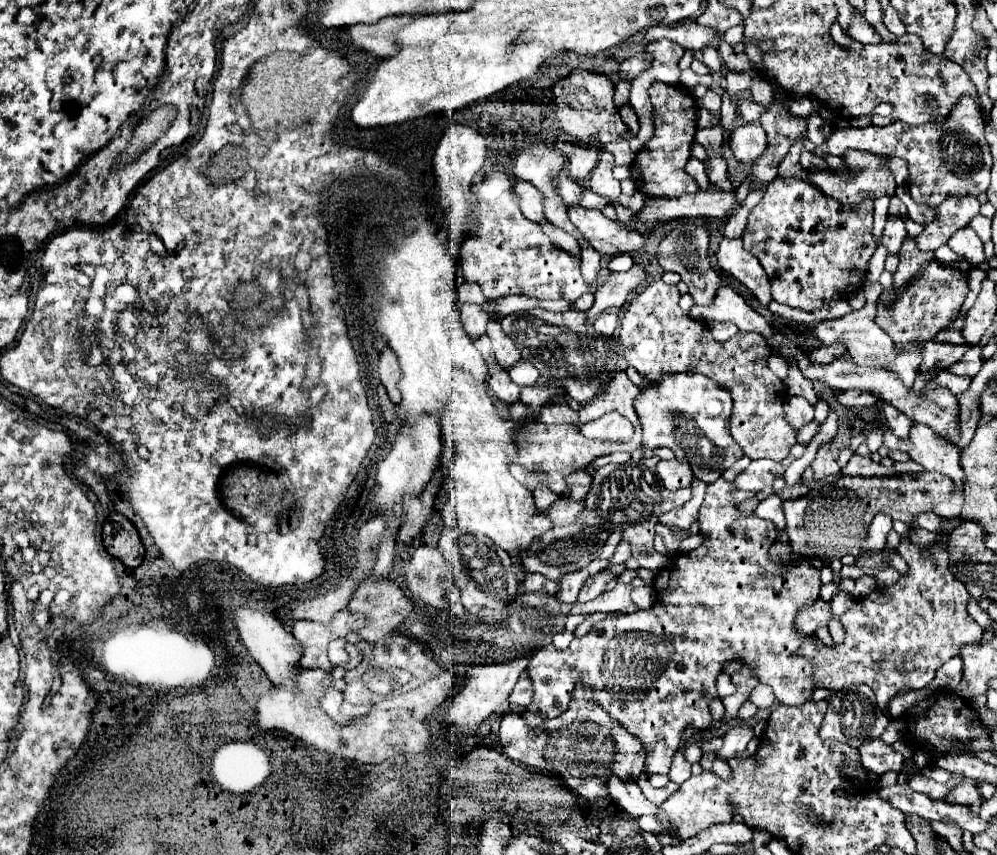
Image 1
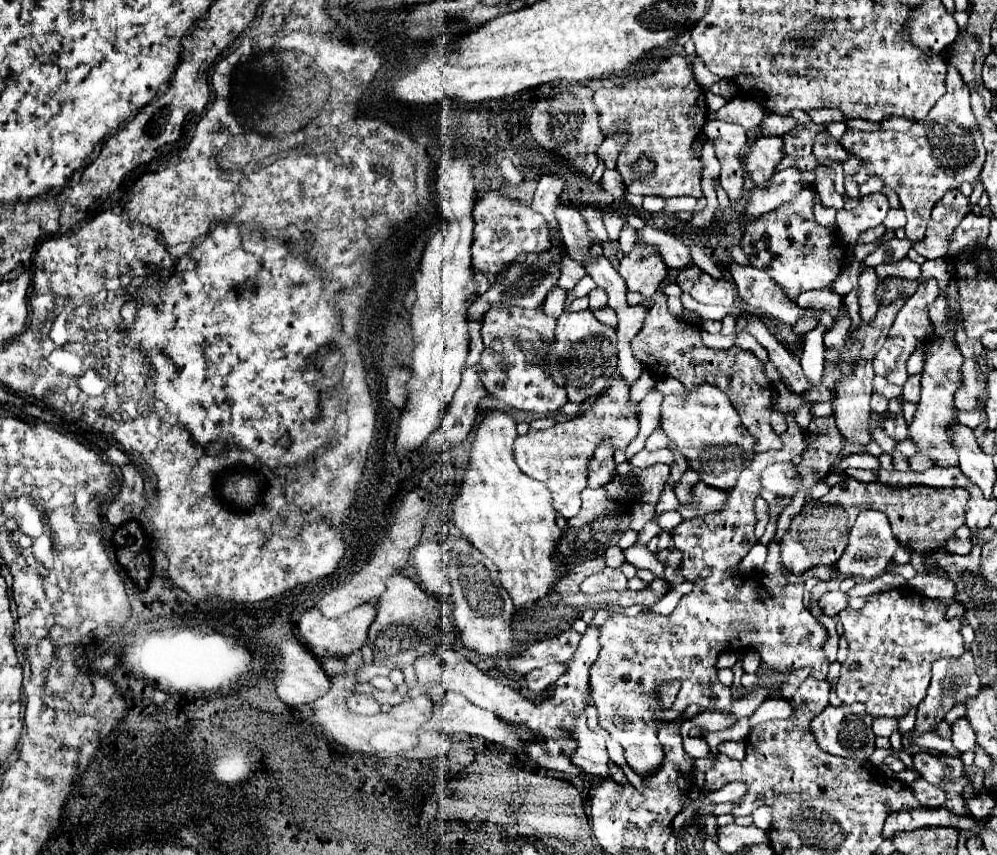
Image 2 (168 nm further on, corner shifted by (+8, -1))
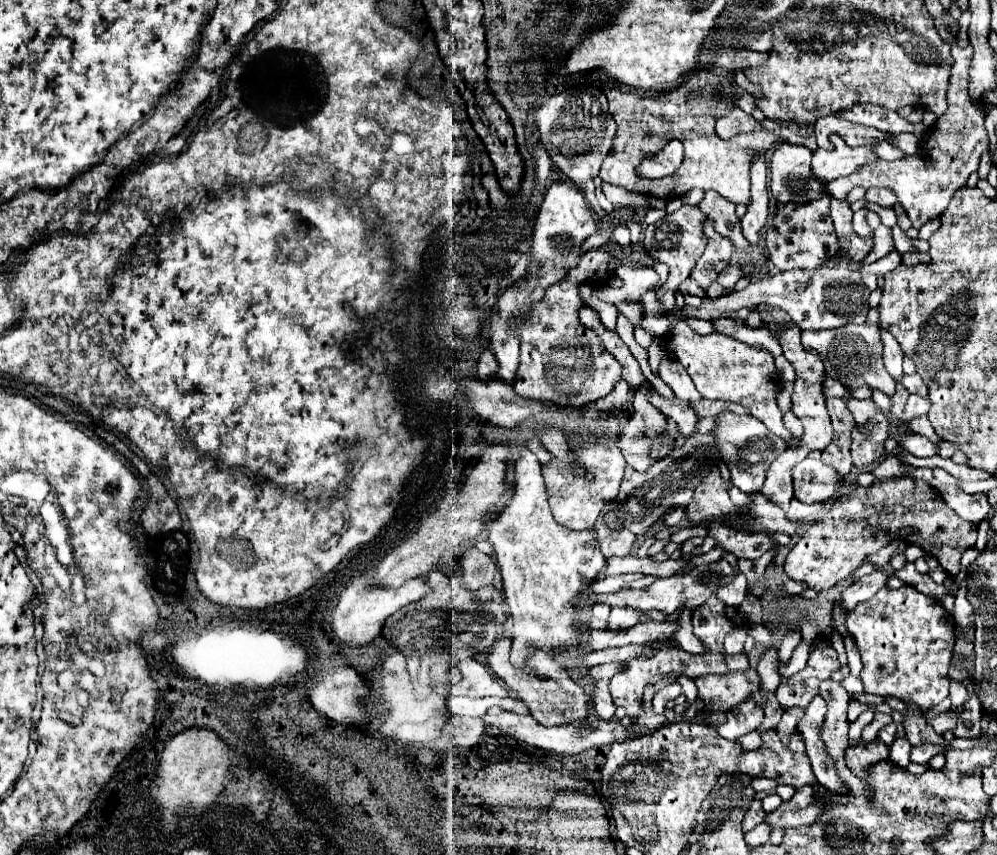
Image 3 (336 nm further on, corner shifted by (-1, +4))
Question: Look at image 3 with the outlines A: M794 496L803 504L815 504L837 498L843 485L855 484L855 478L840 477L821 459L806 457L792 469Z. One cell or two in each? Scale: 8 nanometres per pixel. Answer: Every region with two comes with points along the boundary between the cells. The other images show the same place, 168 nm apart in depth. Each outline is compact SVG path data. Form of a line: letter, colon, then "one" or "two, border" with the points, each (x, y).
A: one

